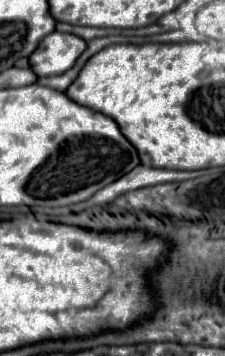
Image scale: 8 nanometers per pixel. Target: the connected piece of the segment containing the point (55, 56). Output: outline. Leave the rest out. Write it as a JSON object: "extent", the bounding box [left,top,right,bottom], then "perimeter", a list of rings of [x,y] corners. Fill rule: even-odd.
{"extent":[30,33,86,77],"perimeter":[[[50,33],[44,37],[30,57],[30,67],[38,77],[60,75],[74,67],[76,59],[84,53],[86,41],[70,33]]]}

